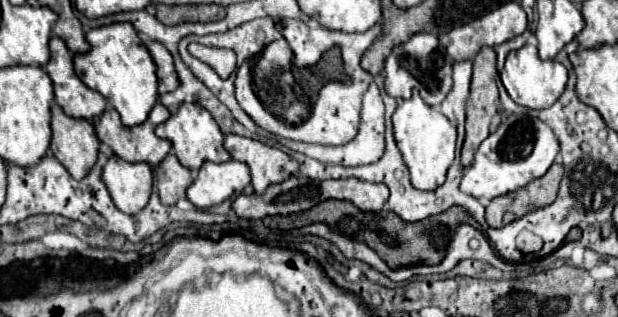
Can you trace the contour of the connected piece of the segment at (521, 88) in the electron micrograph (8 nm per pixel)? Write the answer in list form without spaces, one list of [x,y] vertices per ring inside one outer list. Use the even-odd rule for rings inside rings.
[[[525,44],[519,50],[509,52],[507,60],[505,60],[505,68],[499,74],[509,96],[517,104],[531,108],[531,110],[543,110],[543,108],[553,106],[567,84],[567,68],[555,60],[541,60],[537,54],[537,48],[529,46],[529,44]]]

